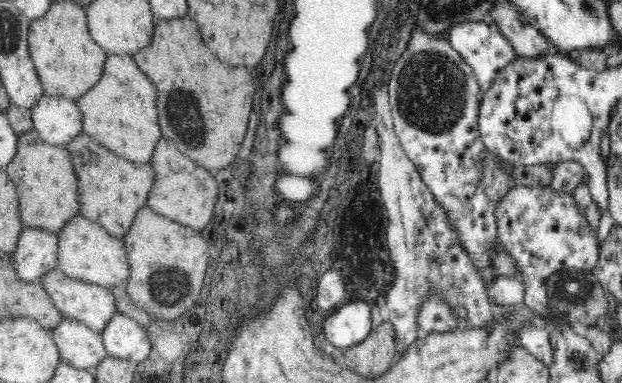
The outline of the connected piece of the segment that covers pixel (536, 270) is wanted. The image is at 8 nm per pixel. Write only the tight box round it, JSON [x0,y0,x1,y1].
[494,184,600,328]

